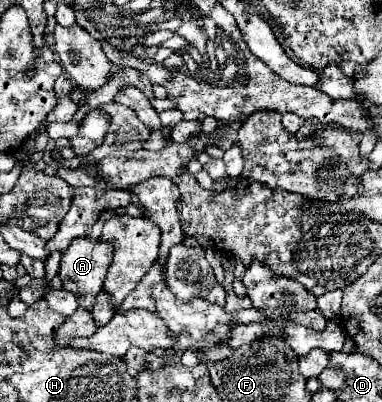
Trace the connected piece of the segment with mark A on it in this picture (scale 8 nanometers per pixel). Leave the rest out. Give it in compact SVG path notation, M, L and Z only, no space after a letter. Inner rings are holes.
M83 236L83 238L73 238L71 246L63 252L59 276L63 280L63 288L67 288L69 292L73 292L79 298L79 306L81 308L91 310L95 296L103 290L103 280L105 280L107 268L111 264L113 250L115 250L115 246L111 242L91 240L87 236Z

